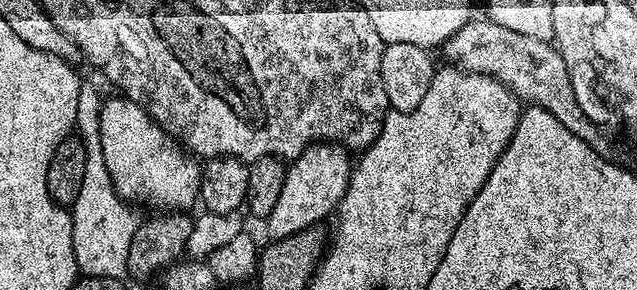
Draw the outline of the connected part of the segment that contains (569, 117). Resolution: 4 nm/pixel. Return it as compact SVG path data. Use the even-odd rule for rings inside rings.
M470 19L463 27L459 27L459 31L455 31L455 35L445 40L443 52L449 60L446 62L458 69L496 77L499 83L503 83L503 87L517 96L518 101L526 106L539 105L554 115L567 131L587 143L601 159L612 162L618 160L619 151L609 142L612 141L610 136L591 123L579 107L566 64L556 46L547 41L531 39L531 35L519 35L519 31L511 31L491 19L484 20Z

